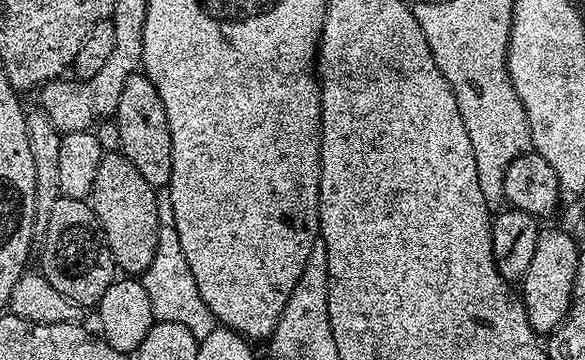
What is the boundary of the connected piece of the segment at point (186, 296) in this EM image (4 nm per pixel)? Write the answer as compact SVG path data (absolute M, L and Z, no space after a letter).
M168 191L157 194L157 210L159 211L159 247L155 247L155 259L151 259L151 267L140 274L141 286L147 291L147 299L151 299L151 311L154 321L179 323L195 335L199 343L211 335L219 327L217 316L203 303L203 295L199 295L199 287L195 287L195 275L191 275L191 267L187 267L187 255L183 255L183 247L179 247L179 235L175 231L175 211L171 211L171 195Z

